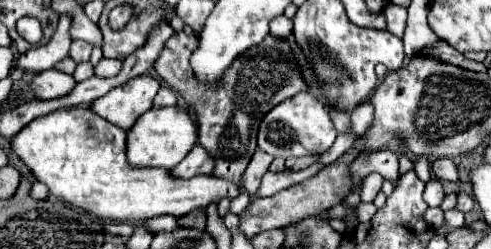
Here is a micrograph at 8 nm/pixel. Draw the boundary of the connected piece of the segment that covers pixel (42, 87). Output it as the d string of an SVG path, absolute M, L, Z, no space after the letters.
M45 70L39 72L33 78L33 92L41 100L53 100L53 98L63 98L75 88L75 78L69 74L63 74L59 70Z

